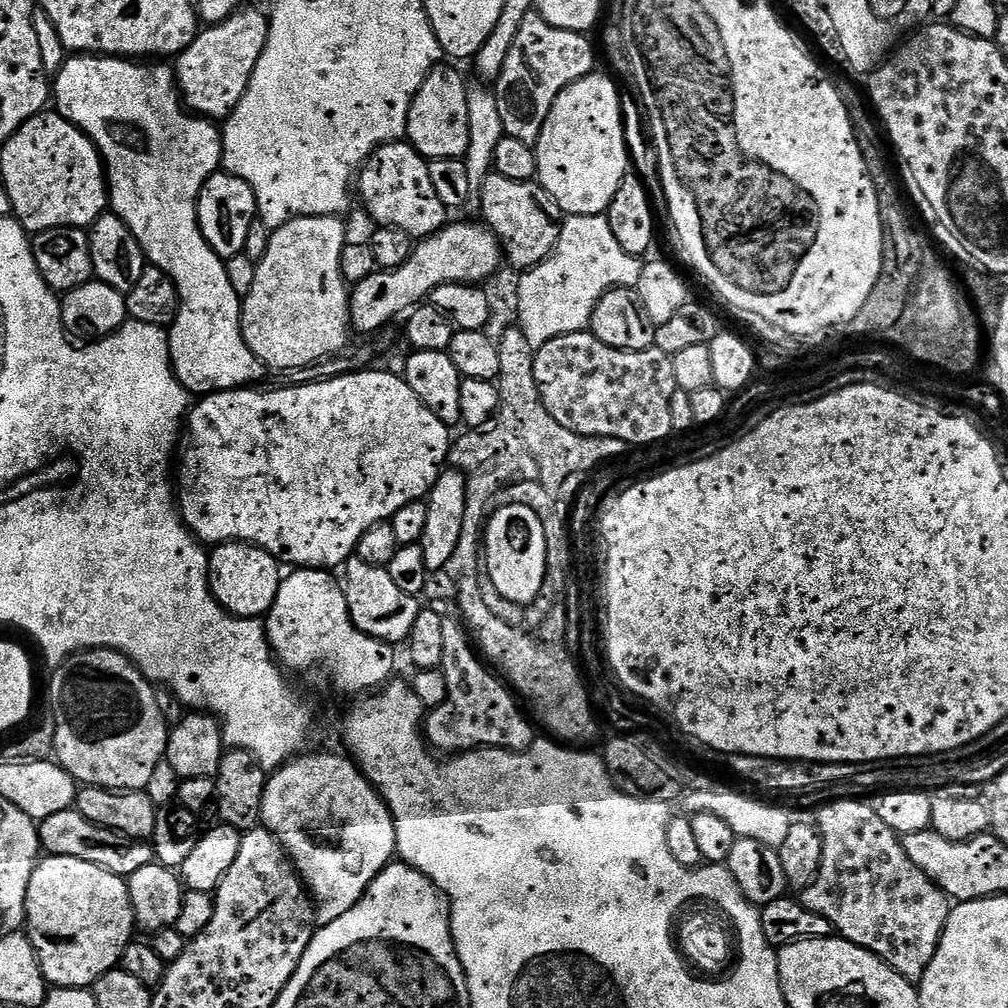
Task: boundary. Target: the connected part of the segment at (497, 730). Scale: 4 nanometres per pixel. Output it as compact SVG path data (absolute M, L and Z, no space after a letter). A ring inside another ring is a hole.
M447 615L442 622L440 668L446 678L448 693L446 702L431 709L423 721L422 732L427 743L437 753L448 752L444 754L463 754L477 748L504 748L508 752L525 752L534 743L533 725L529 717L522 711L517 697L509 691L505 681L486 667L485 661L474 651L463 623L453 616Z

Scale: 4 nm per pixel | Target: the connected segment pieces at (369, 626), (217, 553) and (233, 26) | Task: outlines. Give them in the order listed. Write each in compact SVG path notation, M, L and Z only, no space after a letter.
M353 558L348 561L346 571L348 577L343 577L342 587L354 626L362 630L362 634L372 636L375 640L385 640L393 646L403 645L408 639L410 630L414 630L414 618L418 618L422 607L421 601L404 593L390 579L387 568L370 566L370 562Z
M229 542L215 545L211 549L208 558L208 585L213 598L232 616L241 616L247 620L267 617L274 606L274 598L278 598L281 579L280 561L257 544Z
M245 6L235 12L226 22L205 27L196 33L194 42L174 60L176 83L181 97L195 115L205 117L213 122L223 122L242 102L254 66L262 58L266 46L270 20L256 8Z

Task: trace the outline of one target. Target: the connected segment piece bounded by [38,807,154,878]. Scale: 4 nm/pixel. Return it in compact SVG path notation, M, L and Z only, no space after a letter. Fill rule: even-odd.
M75 807L62 810L62 814L50 814L50 818L39 821L38 831L40 847L47 855L82 858L82 862L94 862L94 866L102 866L115 876L132 876L134 870L142 870L142 866L154 860L152 845L148 840L131 840L121 832L98 826L77 812Z

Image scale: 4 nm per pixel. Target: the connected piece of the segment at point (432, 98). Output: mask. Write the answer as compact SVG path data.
M433 68L422 82L418 94L412 97L408 115L407 143L411 144L425 160L438 158L463 158L470 146L470 114L468 113L469 85L456 68Z

